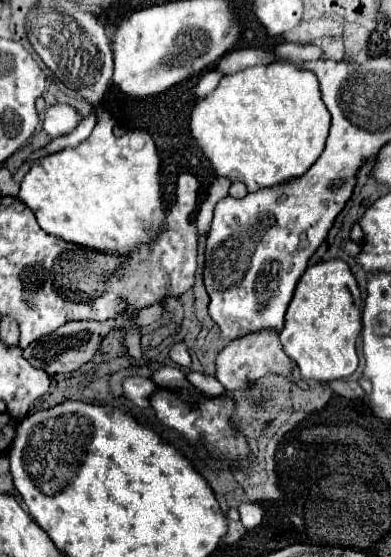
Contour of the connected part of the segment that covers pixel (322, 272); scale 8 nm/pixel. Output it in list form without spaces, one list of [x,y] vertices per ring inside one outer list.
[[[328,260],[310,266],[294,292],[286,310],[284,330],[280,334],[284,352],[298,364],[304,378],[332,382],[348,378],[356,366],[356,338],[362,332],[360,290],[344,260]]]

